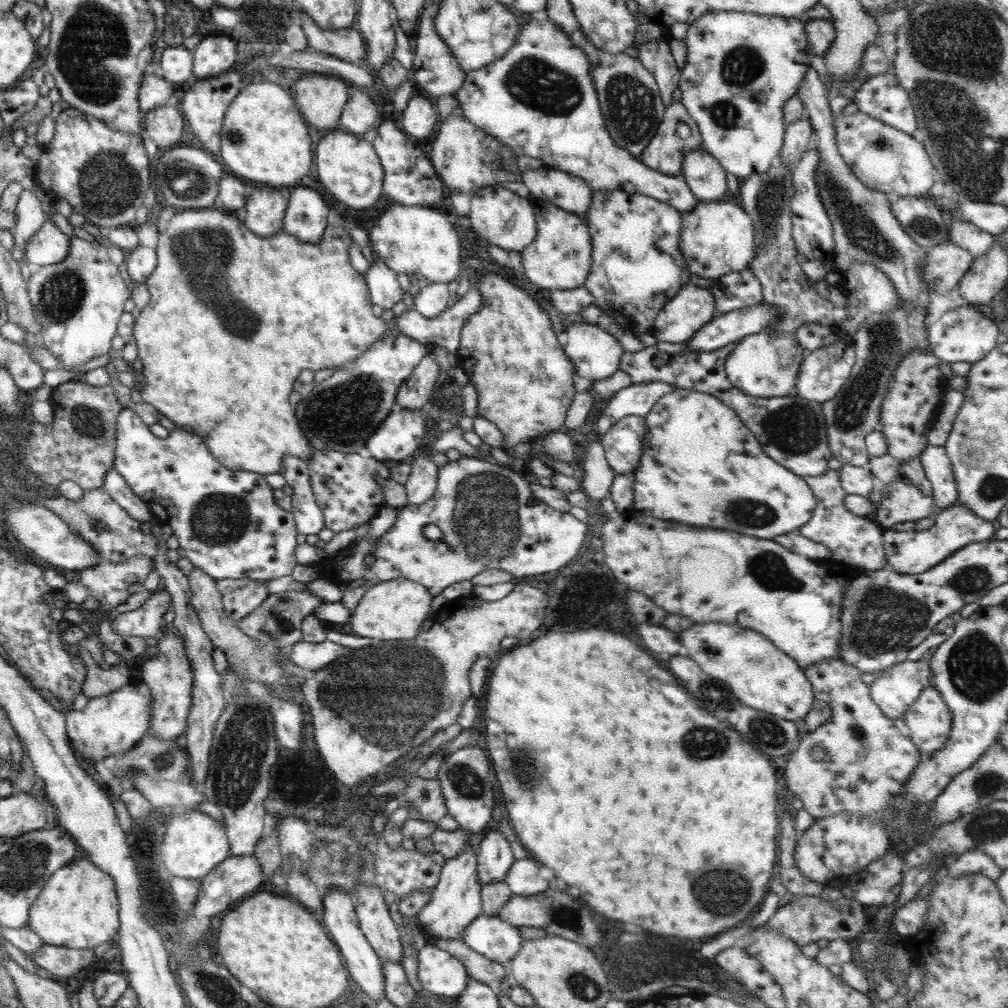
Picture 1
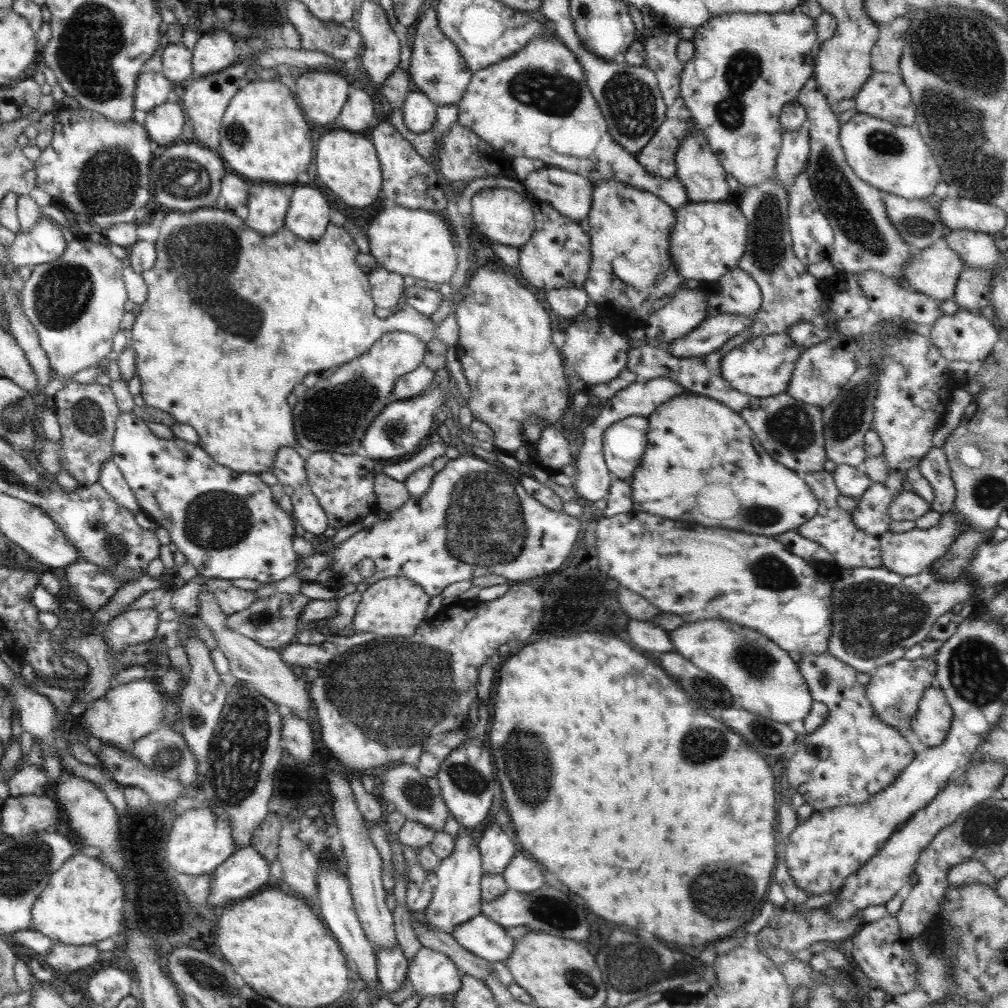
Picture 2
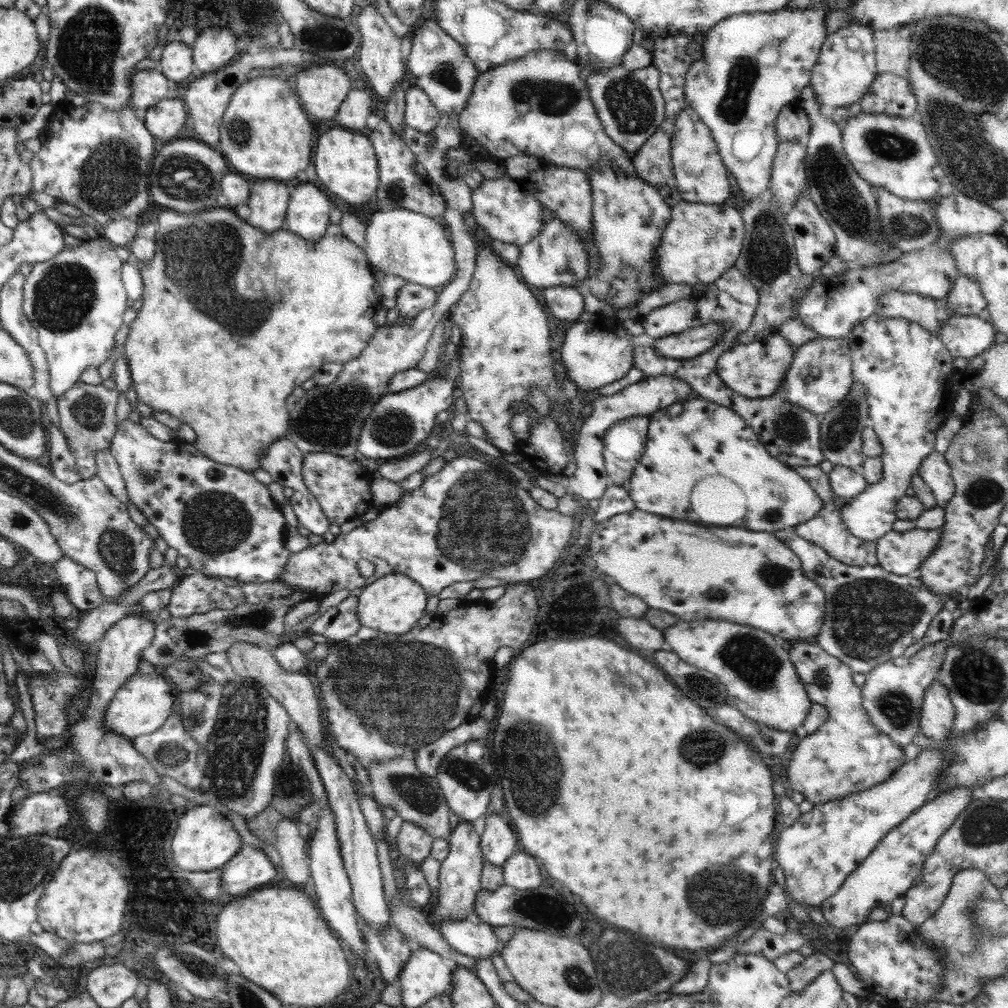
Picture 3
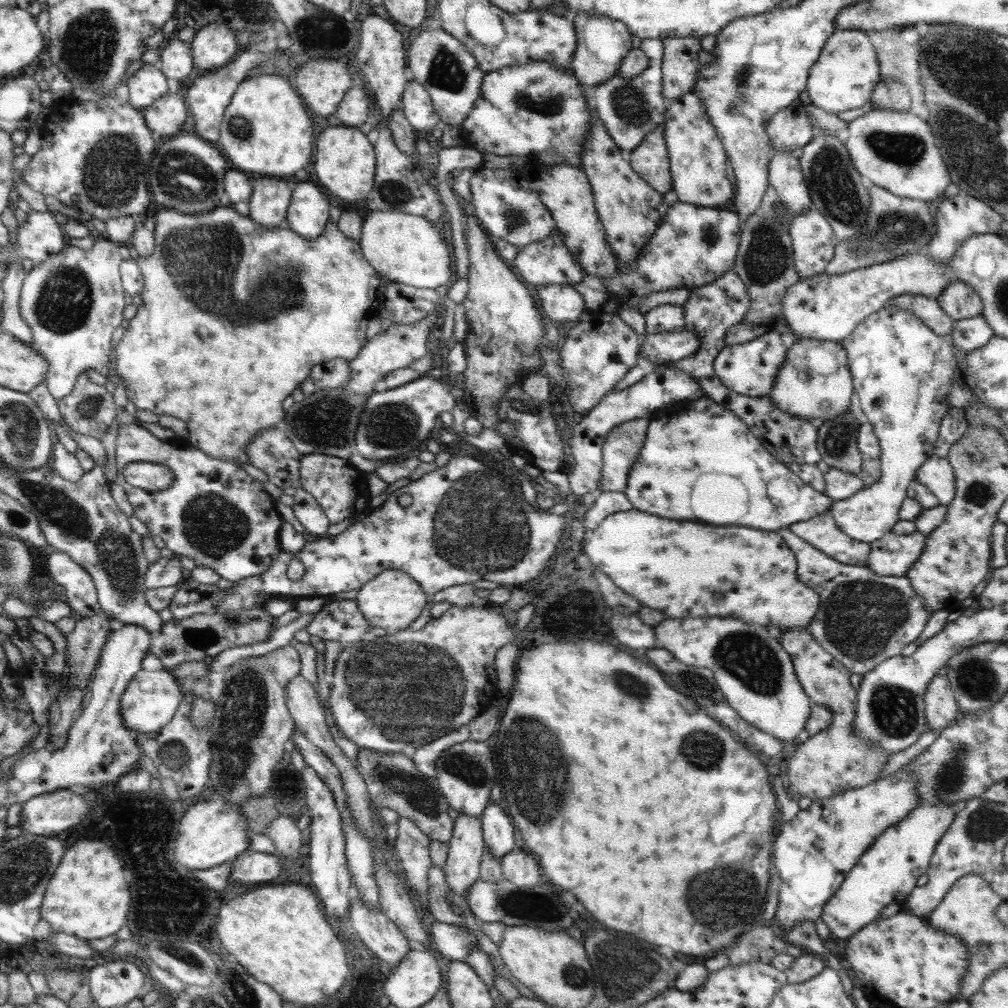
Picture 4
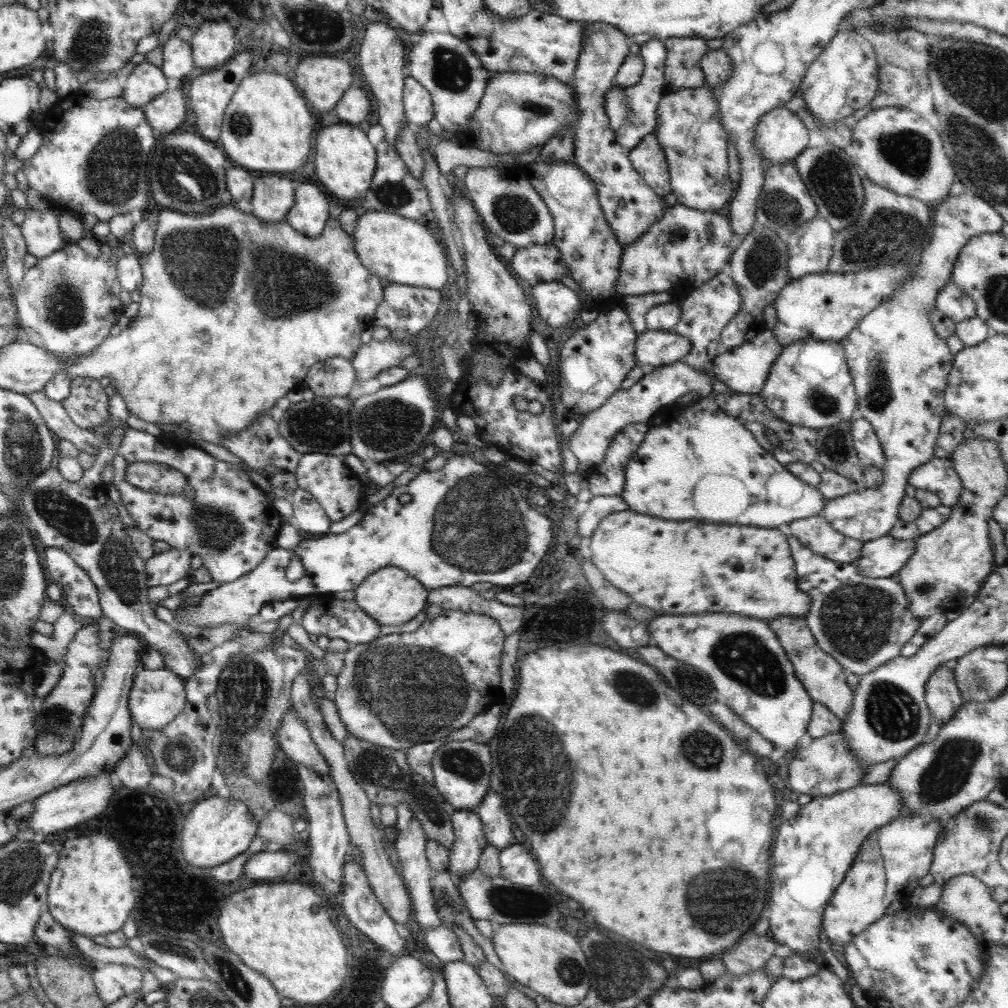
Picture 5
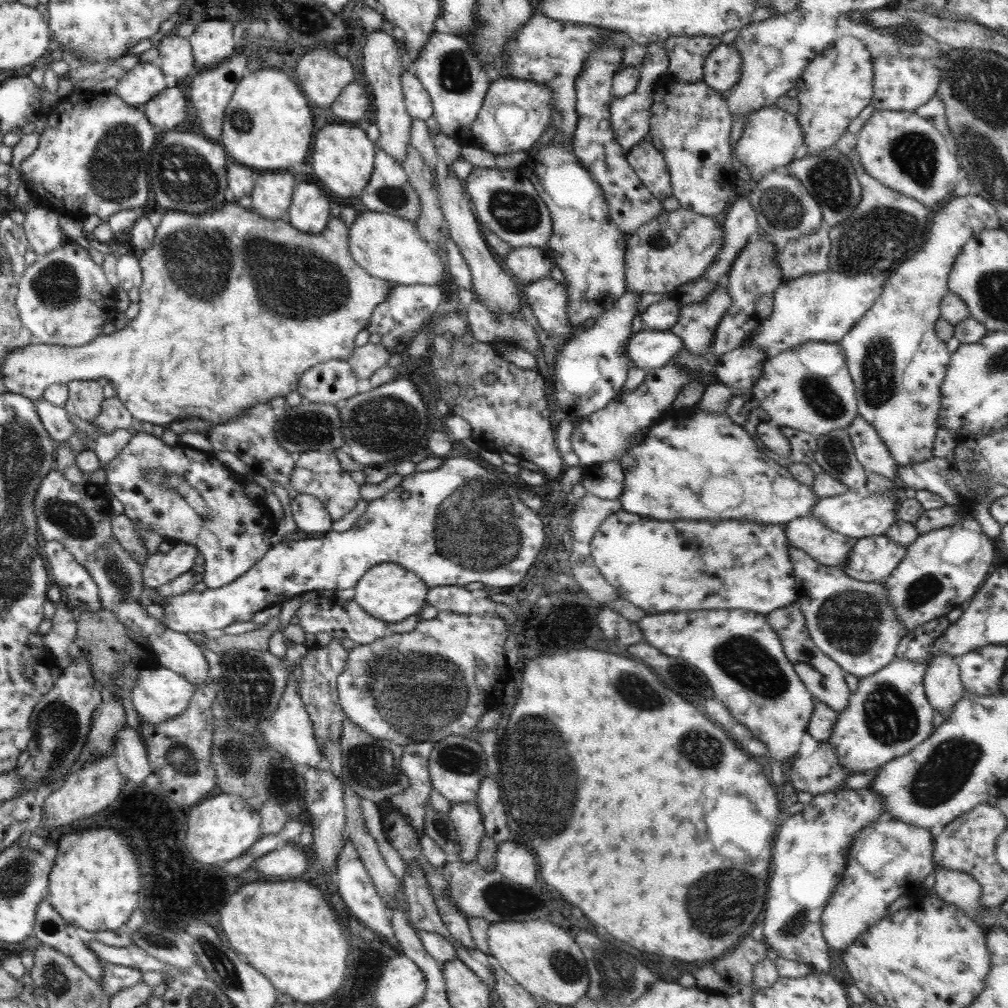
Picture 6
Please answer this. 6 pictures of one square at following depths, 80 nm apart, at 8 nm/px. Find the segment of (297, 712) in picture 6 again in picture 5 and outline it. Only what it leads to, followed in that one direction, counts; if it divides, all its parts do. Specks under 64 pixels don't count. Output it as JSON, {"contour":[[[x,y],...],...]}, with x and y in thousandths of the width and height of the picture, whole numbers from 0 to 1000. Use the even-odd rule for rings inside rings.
{"contour":[[[290,698],[280,712],[280,720],[276,722],[273,733],[277,738],[278,747],[284,749],[295,759],[299,758],[313,764],[319,770],[325,767],[328,769],[323,753],[315,744],[302,714],[298,712],[294,704],[290,703]]]}

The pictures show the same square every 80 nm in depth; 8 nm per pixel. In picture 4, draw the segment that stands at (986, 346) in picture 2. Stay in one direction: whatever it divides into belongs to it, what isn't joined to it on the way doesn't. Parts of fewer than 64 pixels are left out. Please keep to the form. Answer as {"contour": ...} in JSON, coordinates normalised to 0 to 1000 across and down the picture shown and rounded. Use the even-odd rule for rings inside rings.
{"contour":[[[973,313],[946,317],[944,329],[940,332],[943,341],[946,338],[954,351],[968,345],[974,345],[986,333],[986,328]]]}

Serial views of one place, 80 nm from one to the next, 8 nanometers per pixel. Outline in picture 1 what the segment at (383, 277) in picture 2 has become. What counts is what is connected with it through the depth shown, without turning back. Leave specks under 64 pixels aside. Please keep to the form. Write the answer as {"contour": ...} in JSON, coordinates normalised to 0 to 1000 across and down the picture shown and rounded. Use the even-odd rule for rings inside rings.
{"contour":[[[373,256],[361,274],[365,281],[369,302],[380,307],[388,307],[399,298],[401,289],[393,277],[394,271],[387,268],[379,257]]]}

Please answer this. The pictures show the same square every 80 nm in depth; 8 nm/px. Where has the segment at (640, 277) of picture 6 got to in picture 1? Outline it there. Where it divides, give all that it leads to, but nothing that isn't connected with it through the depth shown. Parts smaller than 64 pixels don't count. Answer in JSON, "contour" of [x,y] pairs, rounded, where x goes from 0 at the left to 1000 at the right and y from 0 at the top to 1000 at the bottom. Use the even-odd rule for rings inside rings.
{"contour":[[[692,198],[686,210],[692,214],[692,225],[683,227],[683,221],[679,221],[681,224],[675,230],[674,246],[683,270],[694,276],[710,277],[716,273],[740,267],[751,251],[749,250],[750,239],[748,239],[750,228],[747,218],[740,209],[735,204],[724,200]]]}

